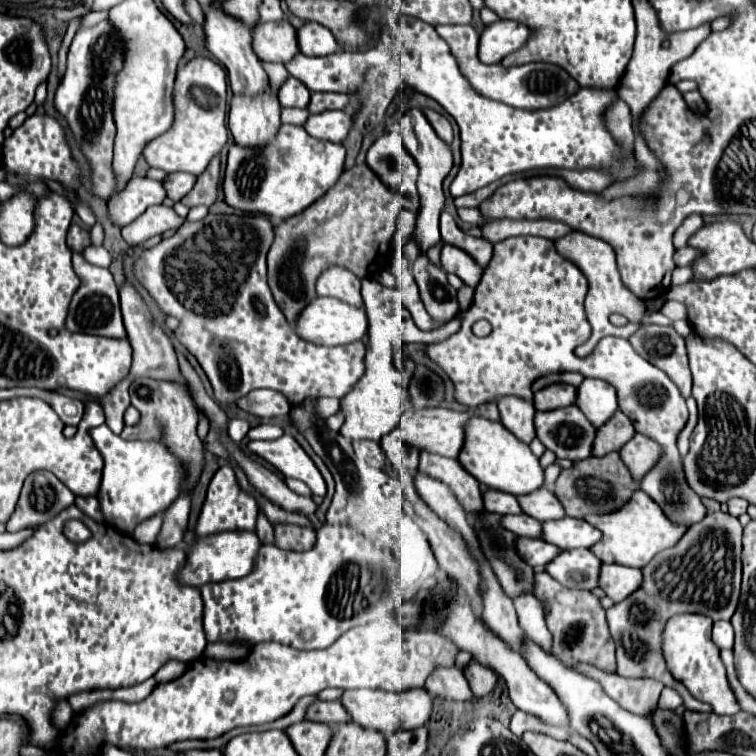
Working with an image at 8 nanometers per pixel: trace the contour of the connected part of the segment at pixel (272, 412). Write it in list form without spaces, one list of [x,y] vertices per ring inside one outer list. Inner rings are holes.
[[[252,390],[240,402],[236,402],[240,410],[258,416],[258,418],[276,418],[276,416],[288,416],[290,404],[288,400],[274,390]]]

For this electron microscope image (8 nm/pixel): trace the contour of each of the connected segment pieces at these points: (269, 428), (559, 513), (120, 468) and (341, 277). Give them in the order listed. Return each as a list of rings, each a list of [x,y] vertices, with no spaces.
[[[262,424],[262,426],[256,426],[248,432],[248,438],[250,440],[276,440],[284,434],[284,430],[276,424]]]
[[[544,486],[530,492],[530,494],[524,494],[524,496],[518,496],[516,498],[522,512],[536,518],[538,522],[546,522],[546,520],[558,520],[558,518],[564,518],[564,508],[560,506],[558,498],[546,490]]]
[[[105,423],[92,429],[90,433],[104,459],[102,484],[96,498],[100,502],[106,524],[124,534],[132,534],[140,522],[156,516],[158,512],[164,512],[178,498],[184,482],[184,470],[166,446],[148,440],[122,440],[120,446],[114,445],[116,436]]]
[[[328,268],[316,284],[318,296],[332,296],[340,298],[342,302],[362,308],[362,296],[360,296],[360,280],[344,268]]]

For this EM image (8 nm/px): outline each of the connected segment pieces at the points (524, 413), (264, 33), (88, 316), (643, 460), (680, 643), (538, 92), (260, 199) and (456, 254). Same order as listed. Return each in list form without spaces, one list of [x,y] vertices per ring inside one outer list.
[[[504,396],[498,400],[498,410],[502,416],[502,424],[508,432],[512,432],[520,442],[530,444],[536,438],[534,432],[534,406],[516,396]]]
[[[284,20],[258,22],[252,28],[252,50],[260,60],[284,64],[298,54],[296,30]]]
[[[75,252],[72,255],[73,269],[80,278],[80,286],[72,296],[68,316],[66,316],[66,330],[70,332],[84,332],[84,334],[96,334],[96,336],[110,336],[110,338],[122,338],[122,314],[118,304],[118,288],[114,284],[112,274],[108,268],[98,268],[82,260],[82,254]]]
[[[636,434],[624,448],[620,448],[620,458],[630,470],[634,480],[640,480],[660,458],[660,446],[656,446],[650,438]]]
[[[676,614],[664,626],[662,656],[664,656],[664,662],[670,670],[670,674],[678,682],[682,682],[696,700],[710,704],[712,712],[716,712],[716,714],[736,714],[736,712],[740,712],[740,706],[726,680],[726,668],[720,660],[720,650],[712,642],[710,632],[712,632],[712,620],[708,616]]]
[[[450,24],[450,26],[436,26],[436,32],[440,38],[444,38],[452,50],[452,54],[458,60],[460,72],[464,78],[470,82],[470,86],[480,92],[486,98],[504,102],[512,108],[524,108],[524,110],[542,110],[542,108],[552,108],[556,104],[562,104],[570,94],[576,94],[580,88],[574,78],[568,76],[566,70],[554,64],[524,64],[524,66],[512,66],[504,68],[502,64],[492,64],[486,66],[478,60],[478,45],[480,35],[470,26],[470,24]]]
[[[282,124],[268,146],[230,146],[222,182],[224,202],[236,210],[264,214],[280,222],[308,208],[336,184],[344,170],[344,156],[342,144],[316,140],[302,126]]]
[[[444,244],[442,248],[442,268],[448,274],[456,274],[458,278],[462,278],[462,282],[466,286],[476,286],[482,278],[482,266],[464,250]]]

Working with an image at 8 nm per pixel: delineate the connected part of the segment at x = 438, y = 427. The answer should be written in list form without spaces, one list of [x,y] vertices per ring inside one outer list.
[[[410,408],[408,412],[402,414],[398,428],[402,430],[402,440],[406,444],[410,444],[412,448],[416,448],[418,452],[430,452],[430,454],[438,454],[438,456],[446,456],[446,458],[458,458],[458,452],[464,444],[464,430],[462,426],[468,422],[468,418],[472,416],[472,410],[466,412],[454,412],[448,408],[424,408],[424,410],[416,410]]]

